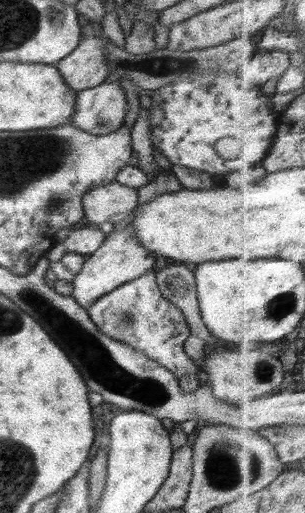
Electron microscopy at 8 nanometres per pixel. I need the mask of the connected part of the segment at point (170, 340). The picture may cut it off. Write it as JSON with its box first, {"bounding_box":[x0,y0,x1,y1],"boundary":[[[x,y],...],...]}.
{"bounding_box":[87,270,203,380],"boundary":[[[149,270],[145,275],[101,296],[89,306],[87,312],[91,322],[104,336],[129,344],[132,349],[135,348],[149,360],[175,374],[175,378],[195,374],[199,380],[203,380],[201,365],[191,360],[184,351],[185,340],[190,336],[184,314],[161,295],[156,282],[156,270]]]}

